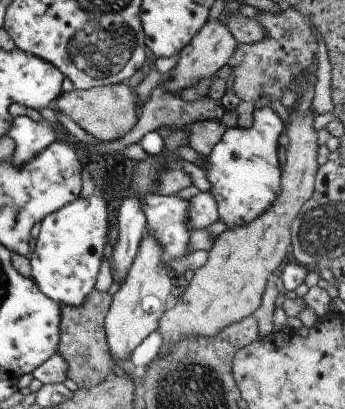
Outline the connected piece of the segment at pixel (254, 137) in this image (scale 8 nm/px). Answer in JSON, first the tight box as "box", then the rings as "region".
{"box":[205,106,283,229],"region":[[[264,106],[252,110],[252,126],[248,129],[237,126],[226,129],[206,157],[208,168],[205,168],[205,175],[210,185],[209,193],[216,203],[218,219],[227,229],[252,222],[266,212],[278,196],[280,169],[276,153],[278,136],[283,131],[283,123],[271,108]]]}

